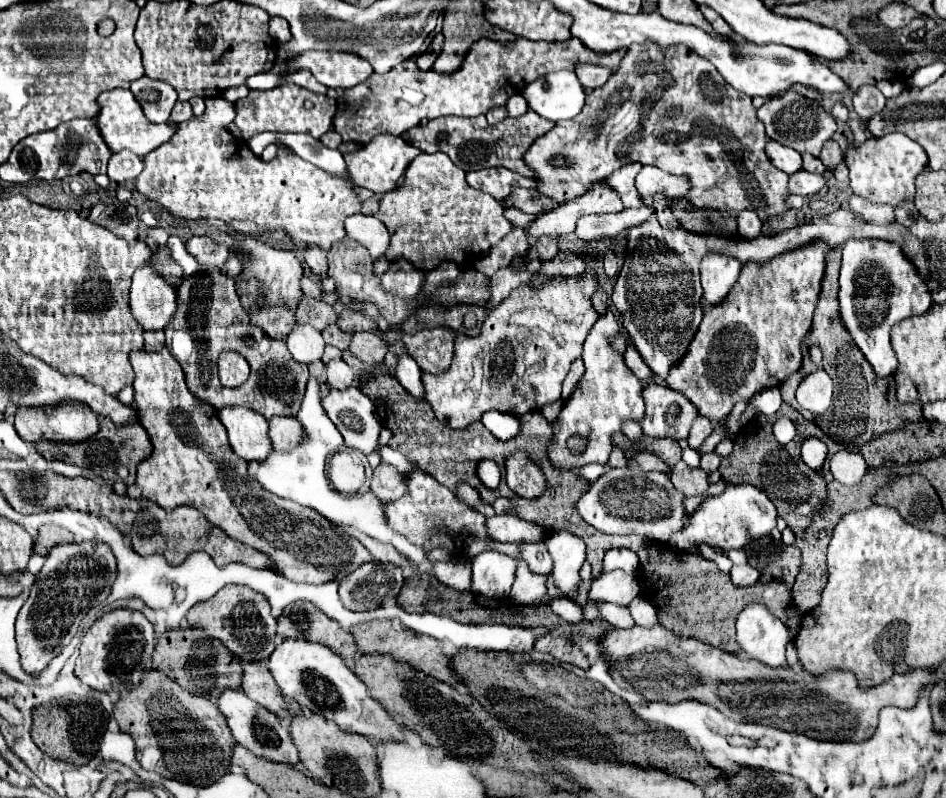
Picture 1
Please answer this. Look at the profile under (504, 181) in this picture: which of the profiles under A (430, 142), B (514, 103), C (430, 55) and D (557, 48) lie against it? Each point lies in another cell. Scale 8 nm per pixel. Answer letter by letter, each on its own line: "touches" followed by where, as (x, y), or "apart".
A: touches (501, 167)
B: apart
C: apart
D: apart

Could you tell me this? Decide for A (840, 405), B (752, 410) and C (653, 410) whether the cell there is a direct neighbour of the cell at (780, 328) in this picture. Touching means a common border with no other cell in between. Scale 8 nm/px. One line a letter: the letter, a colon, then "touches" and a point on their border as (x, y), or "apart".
A: touches (819, 292)
B: touches (763, 389)
C: touches (682, 394)

